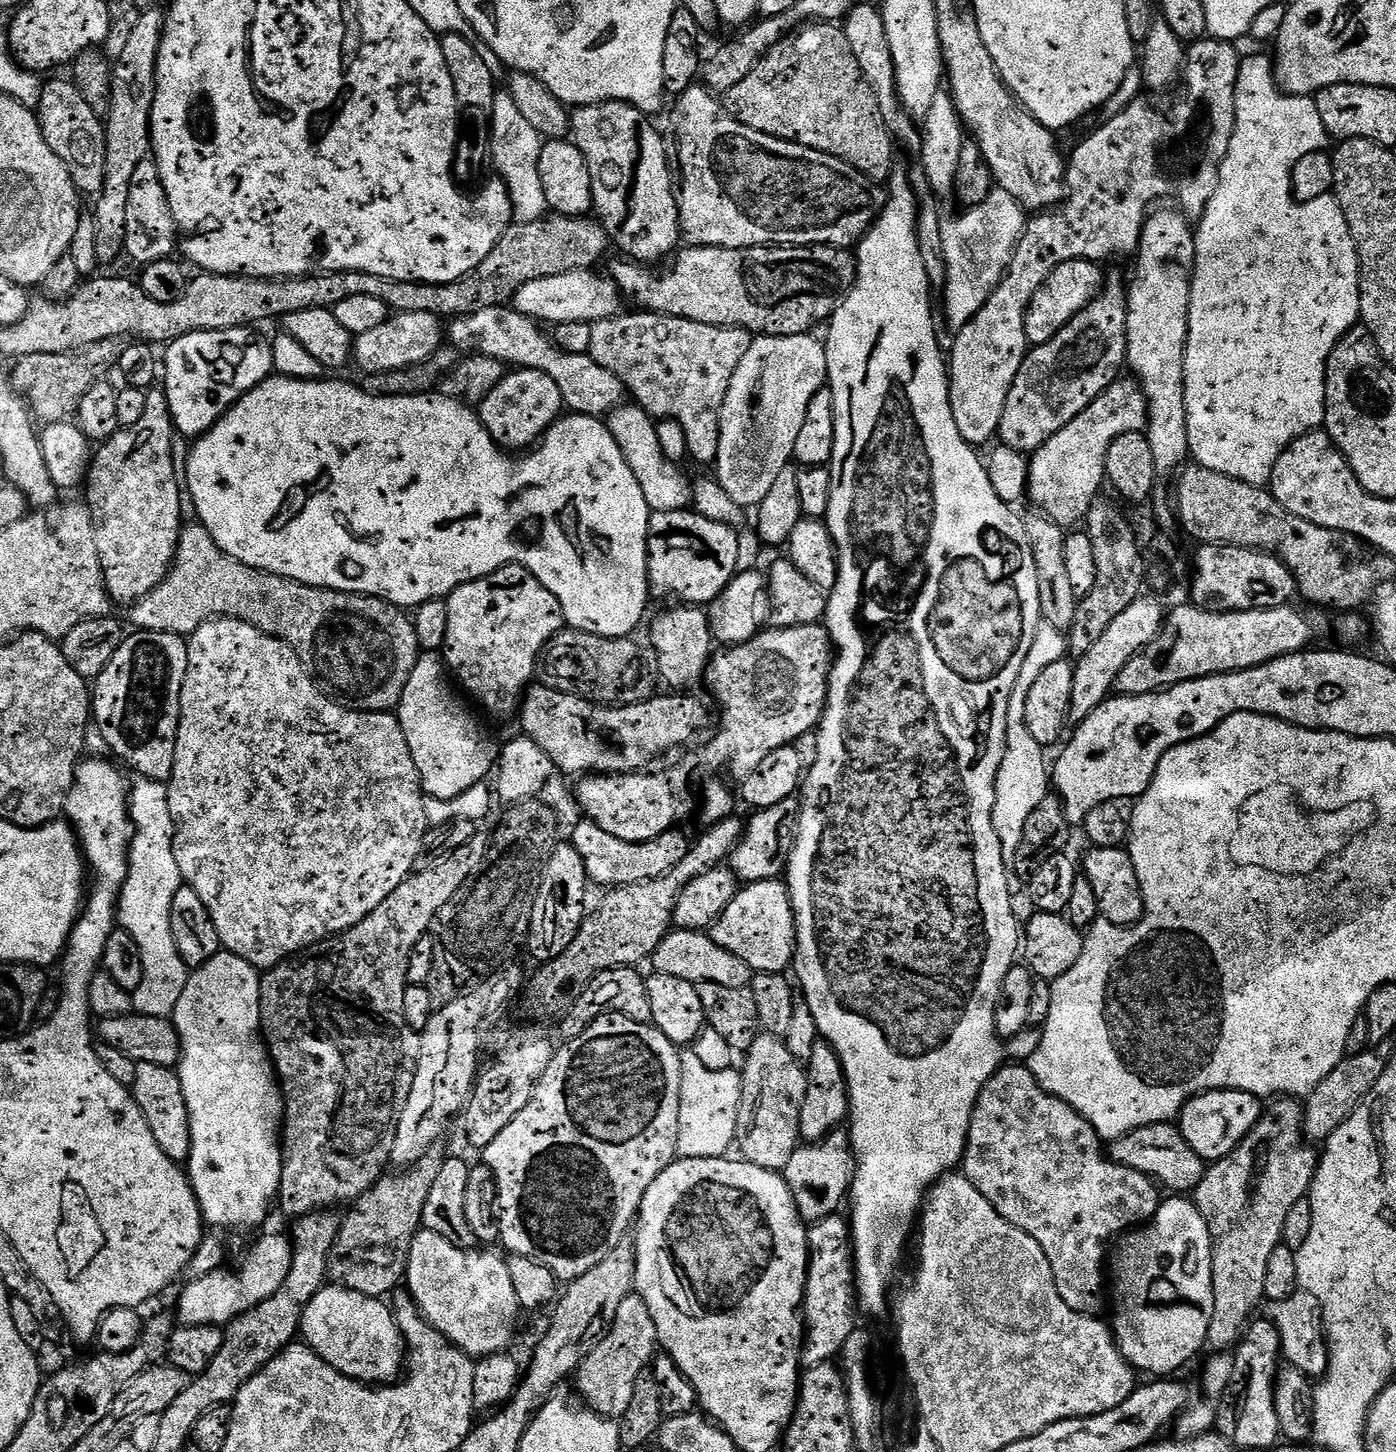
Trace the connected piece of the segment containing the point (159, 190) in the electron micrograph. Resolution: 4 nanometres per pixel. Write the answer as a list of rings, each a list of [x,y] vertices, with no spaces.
[[[155,159],[138,162],[134,169],[134,179],[130,182],[130,199],[126,205],[125,257],[129,256],[137,266],[169,259],[177,251],[178,233],[166,190],[162,186],[160,171]]]

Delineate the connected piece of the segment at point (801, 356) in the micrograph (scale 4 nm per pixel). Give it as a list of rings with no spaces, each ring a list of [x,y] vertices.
[[[811,334],[756,336],[750,350],[738,362],[726,402],[718,438],[714,478],[745,510],[755,509],[770,494],[778,474],[794,460],[794,442],[806,422],[810,398],[825,387],[828,378],[826,347]]]

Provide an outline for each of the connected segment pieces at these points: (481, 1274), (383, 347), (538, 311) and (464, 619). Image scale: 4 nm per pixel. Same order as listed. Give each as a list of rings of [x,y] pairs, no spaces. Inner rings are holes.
[[[427,1230],[417,1232],[416,1237],[408,1245],[406,1292],[420,1309],[424,1321],[444,1335],[453,1346],[473,1358],[488,1356],[485,1360],[475,1361],[474,1374],[474,1400],[477,1409],[484,1410],[503,1405],[522,1379],[521,1365],[519,1368],[515,1358],[504,1353],[512,1344],[512,1335],[516,1332],[516,1319],[522,1315],[522,1309],[518,1302],[518,1294],[514,1294],[514,1282],[510,1282],[507,1259],[503,1255],[495,1256],[492,1250],[476,1251],[475,1247],[460,1248],[454,1242],[442,1238],[442,1234],[434,1234]]]
[[[398,312],[389,315],[388,320],[382,322],[382,326],[355,337],[354,364],[364,374],[402,370],[402,366],[414,366],[418,362],[429,360],[440,349],[445,336],[446,328],[441,317],[425,312]]]
[[[579,268],[566,274],[554,274],[550,278],[526,282],[526,286],[516,292],[514,307],[531,320],[548,326],[570,322],[592,324],[597,320],[608,320],[621,311],[622,293],[611,278],[599,276],[598,273],[596,270]]]
[[[507,564],[488,576],[458,586],[446,599],[450,622],[442,657],[447,671],[456,680],[460,679],[459,687],[464,687],[486,711],[496,716],[508,716],[511,712],[513,715],[537,675],[540,651],[548,645],[550,638],[554,638],[556,632],[565,627],[564,611],[558,598],[554,598],[554,594],[550,594],[550,590],[546,590],[546,586],[542,586],[542,582],[538,582],[530,570],[520,564]]]

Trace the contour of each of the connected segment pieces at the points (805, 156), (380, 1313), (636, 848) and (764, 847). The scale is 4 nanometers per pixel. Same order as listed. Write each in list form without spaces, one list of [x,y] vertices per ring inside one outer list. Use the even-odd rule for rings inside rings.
[[[703,83],[693,84],[675,97],[673,104],[676,105],[668,116],[672,131],[667,145],[668,162],[674,173],[680,230],[689,245],[758,248],[827,244],[830,248],[851,249],[863,240],[884,211],[886,192],[877,181],[842,162],[842,158],[742,126]]]
[[[325,1286],[318,1294],[314,1294],[314,1298],[306,1306],[304,1316],[300,1320],[302,1340],[303,1336],[305,1340],[303,1343],[311,1351],[317,1352],[330,1366],[334,1366],[334,1370],[355,1380],[362,1380],[365,1384],[373,1386],[383,1386],[395,1381],[406,1364],[406,1345],[404,1337],[400,1335],[400,1328],[396,1325],[393,1309],[389,1305],[387,1308],[384,1303],[383,1299],[358,1294],[349,1288]]]
[[[581,819],[581,824],[573,830],[570,843],[582,854],[582,862],[588,871],[588,879],[593,885],[605,884],[605,889],[621,888],[634,882],[646,882],[666,874],[686,858],[690,847],[689,837],[684,837],[680,830],[664,832],[656,840],[647,840],[641,844],[622,842],[614,834],[606,834],[602,826],[593,820]]]
[[[793,798],[778,802],[778,806],[762,808],[751,813],[744,836],[736,843],[730,857],[730,867],[737,881],[756,884],[760,880],[777,879],[787,869],[788,859],[796,841],[796,821],[800,818],[800,801]]]

